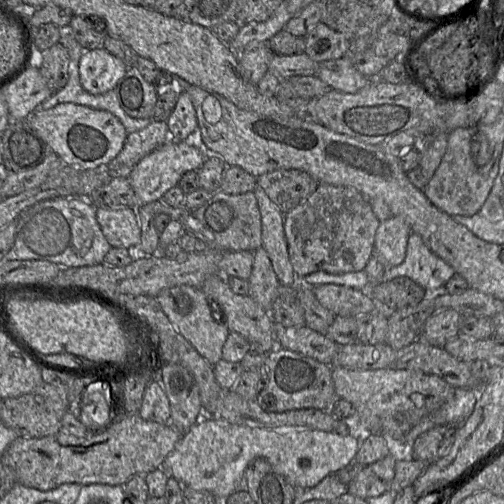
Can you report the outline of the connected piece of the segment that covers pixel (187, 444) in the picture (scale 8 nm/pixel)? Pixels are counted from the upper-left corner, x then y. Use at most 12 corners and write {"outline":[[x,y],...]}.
{"outline":[[201,419],[162,469],[227,498],[265,458],[308,489],[352,463],[361,433]]}

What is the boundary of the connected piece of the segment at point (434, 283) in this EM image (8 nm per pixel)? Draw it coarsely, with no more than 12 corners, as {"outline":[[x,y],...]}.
{"outline":[[411,233],[404,261],[379,283],[404,276],[427,297],[447,292],[453,267]]}

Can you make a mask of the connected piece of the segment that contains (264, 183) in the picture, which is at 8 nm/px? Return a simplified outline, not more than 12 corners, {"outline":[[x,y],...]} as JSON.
{"outline":[[297,169],[265,173],[257,184],[284,214],[319,185]]}

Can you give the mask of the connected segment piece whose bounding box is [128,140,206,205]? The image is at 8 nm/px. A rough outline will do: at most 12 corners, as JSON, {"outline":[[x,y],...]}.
{"outline":[[195,140],[169,141],[128,180],[140,205],[161,200],[206,156]]}

